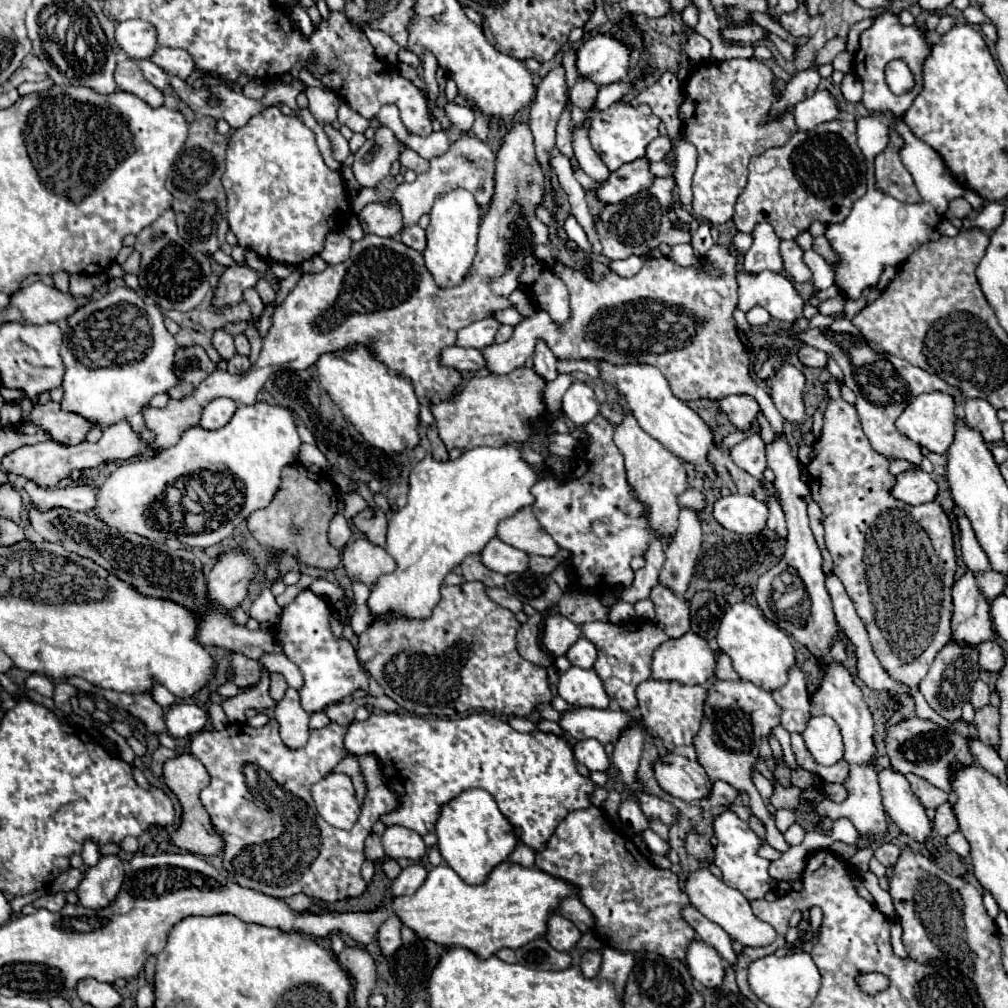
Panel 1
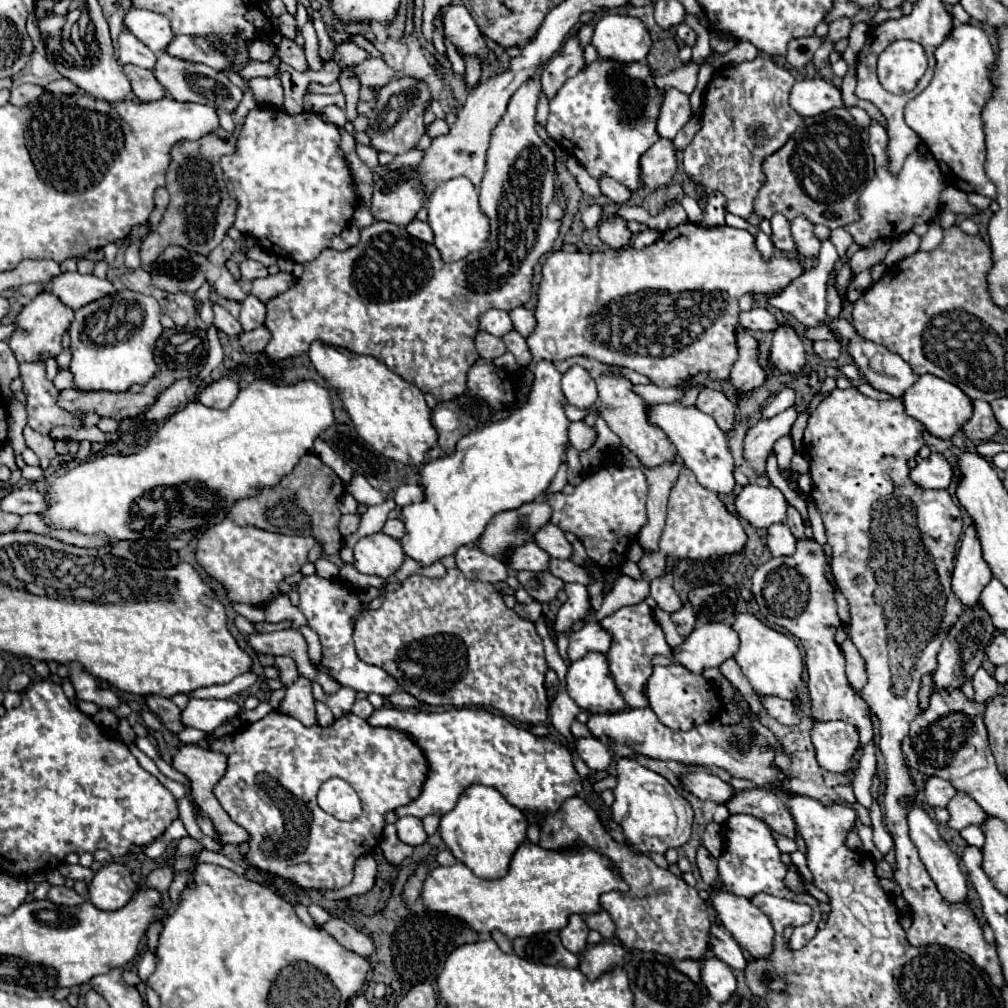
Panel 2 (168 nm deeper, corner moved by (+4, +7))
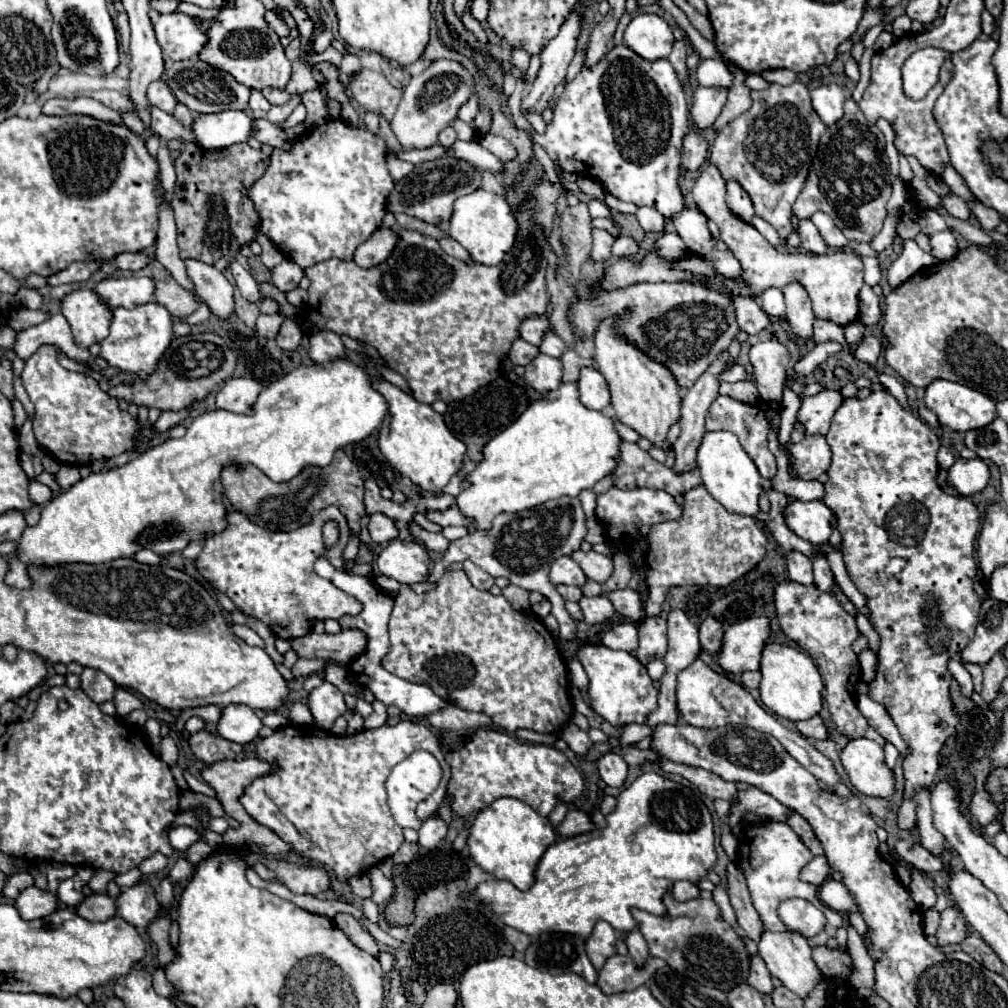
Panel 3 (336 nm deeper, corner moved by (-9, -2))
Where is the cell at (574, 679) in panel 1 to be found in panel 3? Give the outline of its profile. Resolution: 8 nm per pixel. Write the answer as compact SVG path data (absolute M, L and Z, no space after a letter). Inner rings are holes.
M585 644L577 656L589 676L589 706L615 728L631 722L643 724L645 718L657 708L657 688L653 686L653 680L649 678L645 666L637 662L633 654L609 650L601 644Z

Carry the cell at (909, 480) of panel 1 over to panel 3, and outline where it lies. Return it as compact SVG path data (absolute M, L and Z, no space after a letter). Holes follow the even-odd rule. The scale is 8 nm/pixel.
M957 458L955 464L947 470L947 484L963 496L971 496L987 486L989 468L981 458L965 460Z

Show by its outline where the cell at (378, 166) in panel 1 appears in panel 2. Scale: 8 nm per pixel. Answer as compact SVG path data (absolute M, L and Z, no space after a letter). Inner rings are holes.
M404 75L404 77L392 79L388 85L384 85L380 89L376 107L370 111L370 127L366 131L372 139L372 147L378 153L388 151L392 155L406 153L406 151L414 149L418 145L420 135L426 131L422 117L424 117L424 111L430 101L432 101L432 95L430 95L428 85L414 77Z

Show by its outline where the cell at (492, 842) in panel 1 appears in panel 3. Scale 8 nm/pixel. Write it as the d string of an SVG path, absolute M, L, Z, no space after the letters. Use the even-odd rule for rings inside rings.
M499 798L489 808L483 808L471 822L467 846L471 858L499 880L511 882L519 890L529 890L535 882L535 866L543 852L555 842L555 828L547 818L539 816L529 804L517 798Z

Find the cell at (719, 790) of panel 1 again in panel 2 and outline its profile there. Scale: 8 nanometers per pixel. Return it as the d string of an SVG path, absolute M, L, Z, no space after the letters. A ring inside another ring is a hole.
M754 787L754 789L740 791L740 795L736 795L736 799L732 799L732 803L728 803L728 811L732 815L736 815L736 813L754 815L754 817L762 819L764 823L768 823L776 833L796 839L796 823L794 823L790 811L786 809L784 801L768 789Z

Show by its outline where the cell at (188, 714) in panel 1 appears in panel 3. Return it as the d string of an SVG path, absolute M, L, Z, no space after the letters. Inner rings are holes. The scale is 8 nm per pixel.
M229 704L221 708L221 718L217 722L217 734L225 740L237 744L249 744L257 740L261 730L261 720L255 710L245 704Z

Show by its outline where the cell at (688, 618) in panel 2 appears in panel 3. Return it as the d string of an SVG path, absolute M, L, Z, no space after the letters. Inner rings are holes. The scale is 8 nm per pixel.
M705 618L699 626L699 642L703 650L709 652L719 652L721 650L721 638L723 638L723 628L715 618Z

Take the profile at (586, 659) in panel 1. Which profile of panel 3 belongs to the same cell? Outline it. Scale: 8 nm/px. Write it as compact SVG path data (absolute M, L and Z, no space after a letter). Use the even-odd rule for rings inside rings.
M623 622L613 626L609 632L603 634L601 644L611 648L611 650L625 650L625 652L633 652L637 648L637 626L631 622Z

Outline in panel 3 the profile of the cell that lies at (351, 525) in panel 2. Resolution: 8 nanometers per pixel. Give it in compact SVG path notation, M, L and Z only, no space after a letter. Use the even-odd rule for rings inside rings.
M373 514L369 518L367 528L369 528L369 534L371 534L375 544L383 544L383 542L389 542L389 540L397 538L397 528L395 528L393 520L383 516L383 514Z

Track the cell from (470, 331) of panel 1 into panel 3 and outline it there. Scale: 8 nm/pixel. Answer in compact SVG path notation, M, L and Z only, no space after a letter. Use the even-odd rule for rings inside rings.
M527 318L519 324L519 338L527 340L533 346L541 344L541 336L545 330L549 330L549 320L547 318Z

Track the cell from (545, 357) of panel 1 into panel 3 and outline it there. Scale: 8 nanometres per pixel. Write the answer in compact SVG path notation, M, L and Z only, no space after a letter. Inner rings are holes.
M563 382L547 398L535 400L509 428L485 444L483 460L467 474L469 488L457 496L457 508L473 520L475 528L489 528L493 516L501 512L521 512L545 500L577 496L615 470L619 442L613 418L585 408L579 402L577 386Z

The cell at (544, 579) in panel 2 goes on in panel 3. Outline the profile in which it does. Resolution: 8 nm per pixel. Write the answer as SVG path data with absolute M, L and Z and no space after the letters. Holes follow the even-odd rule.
M557 586L557 592L563 596L563 600L579 600L583 596L579 586Z

